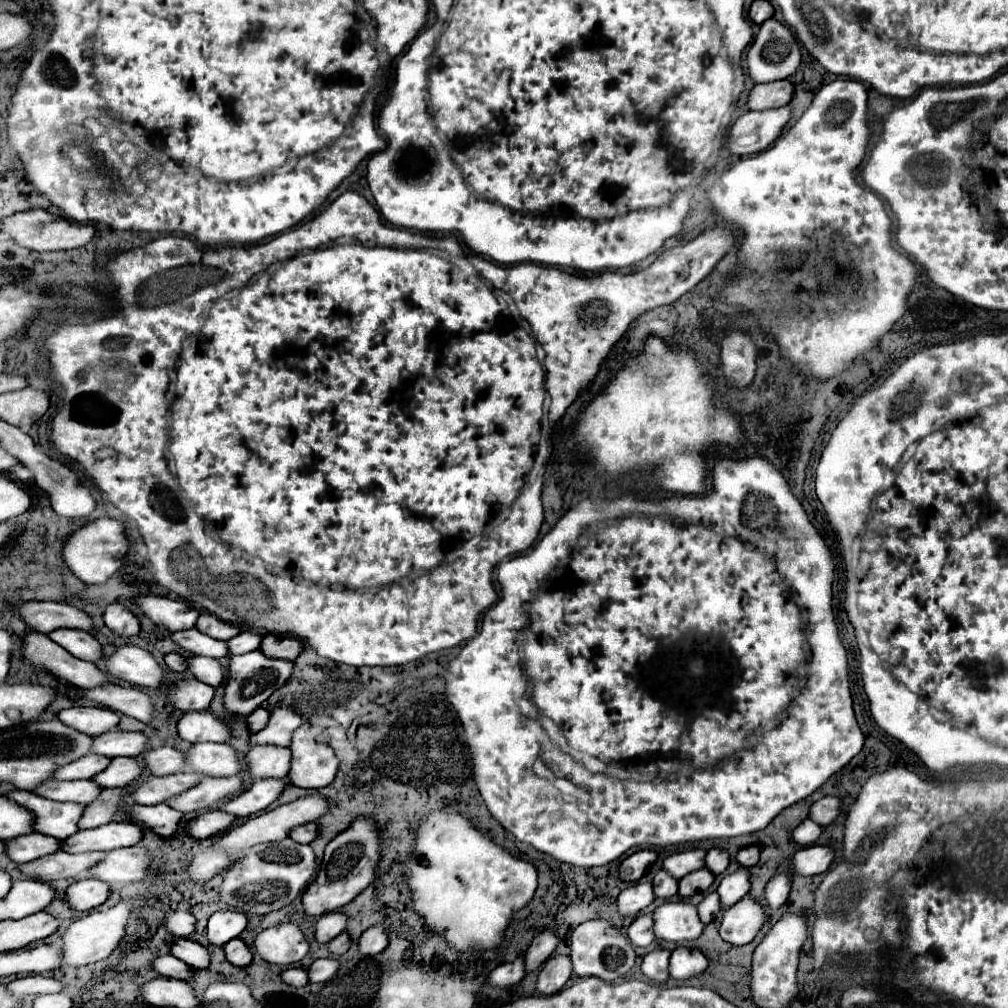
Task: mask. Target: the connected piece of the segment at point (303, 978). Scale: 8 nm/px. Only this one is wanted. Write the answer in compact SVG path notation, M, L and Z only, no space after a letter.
M288 968L282 972L282 982L294 988L302 988L308 984L308 974L302 968Z

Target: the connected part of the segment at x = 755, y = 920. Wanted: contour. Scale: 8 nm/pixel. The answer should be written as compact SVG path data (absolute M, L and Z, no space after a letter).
M744 896L738 904L724 912L720 936L732 946L744 946L754 940L760 926L764 924L764 918L764 908L758 902L750 902L750 898Z

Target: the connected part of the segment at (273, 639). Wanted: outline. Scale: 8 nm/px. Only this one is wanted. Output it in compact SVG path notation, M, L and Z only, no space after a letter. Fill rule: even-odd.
M266 634L260 642L260 650L268 658L280 658L280 660L296 660L302 652L302 644L294 638L282 638L276 634Z

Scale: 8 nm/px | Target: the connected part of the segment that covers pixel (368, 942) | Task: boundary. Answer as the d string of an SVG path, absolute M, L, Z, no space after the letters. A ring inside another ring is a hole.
M372 926L368 928L358 942L358 950L362 956L376 956L388 946L388 936L382 926Z

